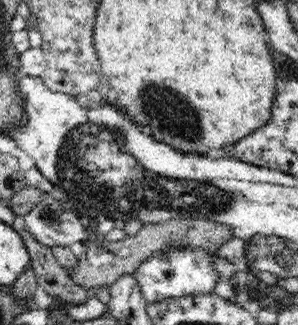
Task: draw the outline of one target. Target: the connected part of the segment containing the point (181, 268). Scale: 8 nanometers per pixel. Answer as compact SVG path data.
M186 250L186 252L170 252L170 254L160 254L150 258L136 272L146 300L154 302L163 298L212 292L220 278L218 272L212 267L213 257L214 255L199 250Z

